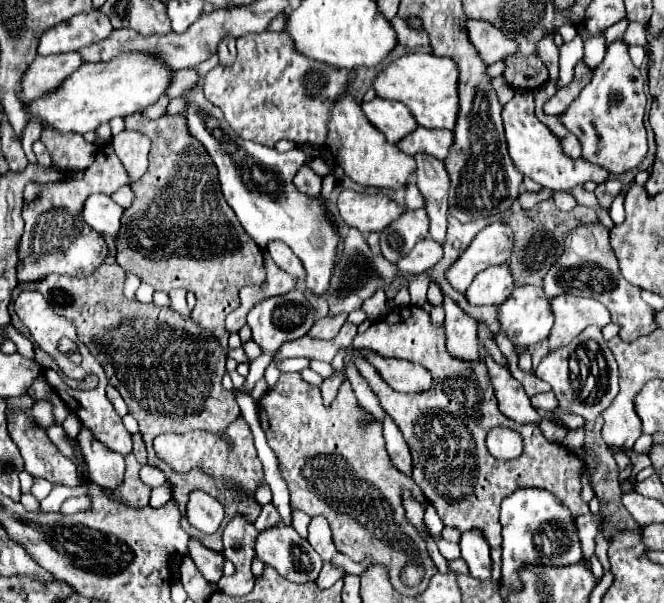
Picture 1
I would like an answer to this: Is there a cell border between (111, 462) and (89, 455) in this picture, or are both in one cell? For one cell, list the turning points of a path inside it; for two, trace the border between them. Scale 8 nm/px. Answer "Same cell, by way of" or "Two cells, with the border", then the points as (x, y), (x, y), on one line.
Same cell, by way of (100, 461)

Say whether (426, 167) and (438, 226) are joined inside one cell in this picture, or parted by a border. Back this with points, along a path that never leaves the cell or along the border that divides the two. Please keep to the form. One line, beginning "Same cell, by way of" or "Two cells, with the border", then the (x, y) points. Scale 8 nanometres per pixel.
Same cell, by way of (431, 197)

